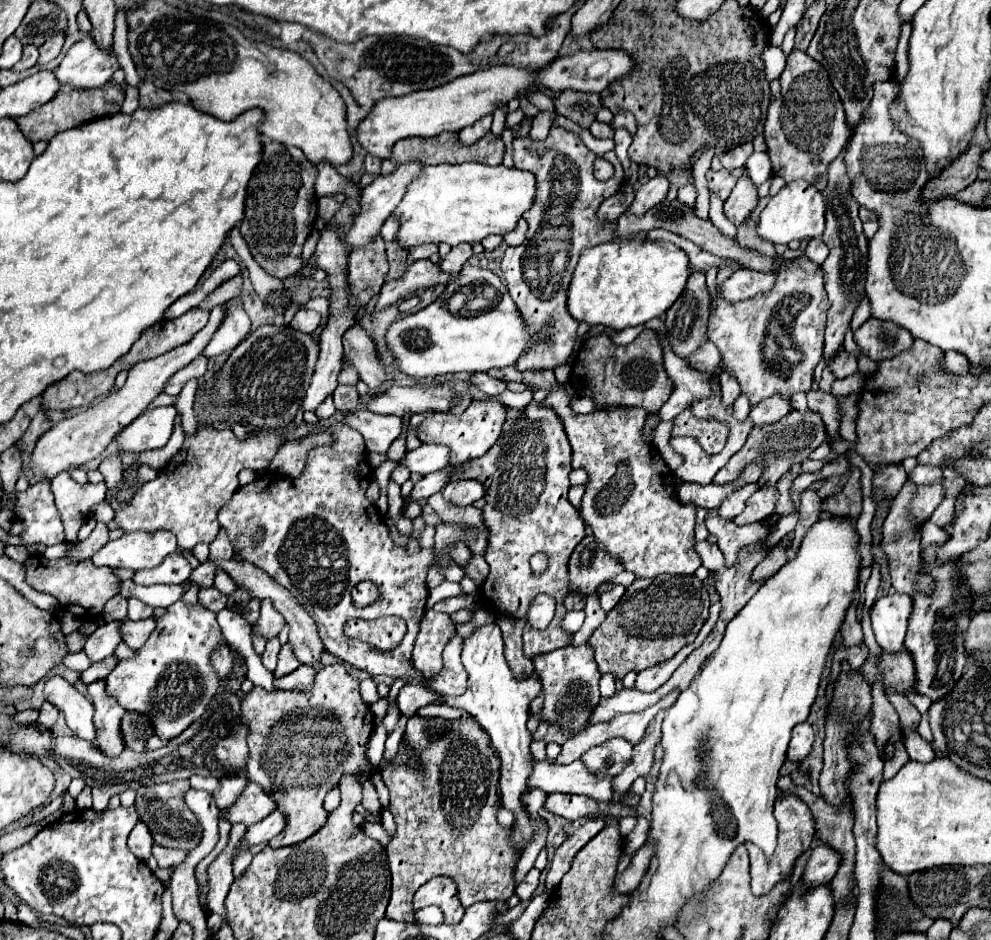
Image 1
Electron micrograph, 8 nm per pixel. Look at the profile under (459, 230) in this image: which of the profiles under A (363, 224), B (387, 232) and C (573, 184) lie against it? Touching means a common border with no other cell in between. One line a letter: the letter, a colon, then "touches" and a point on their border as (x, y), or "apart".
A: touches (407, 190)
B: touches (399, 226)
C: touches (535, 186)

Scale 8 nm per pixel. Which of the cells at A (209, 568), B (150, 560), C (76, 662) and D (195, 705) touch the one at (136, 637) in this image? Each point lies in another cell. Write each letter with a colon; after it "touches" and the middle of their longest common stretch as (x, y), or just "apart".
A: apart
B: apart
C: apart
D: touches (149, 635)

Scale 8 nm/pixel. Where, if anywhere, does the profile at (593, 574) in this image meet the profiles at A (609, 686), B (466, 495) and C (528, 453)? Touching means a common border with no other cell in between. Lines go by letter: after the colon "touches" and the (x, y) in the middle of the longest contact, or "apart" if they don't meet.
A: apart
B: apart
C: touches (568, 562)

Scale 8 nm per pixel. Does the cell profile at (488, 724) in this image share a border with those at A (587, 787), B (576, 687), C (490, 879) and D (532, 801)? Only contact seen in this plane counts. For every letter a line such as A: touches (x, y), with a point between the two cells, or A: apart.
A: touches (530, 775)
B: touches (539, 681)
C: touches (496, 754)
D: touches (525, 806)

